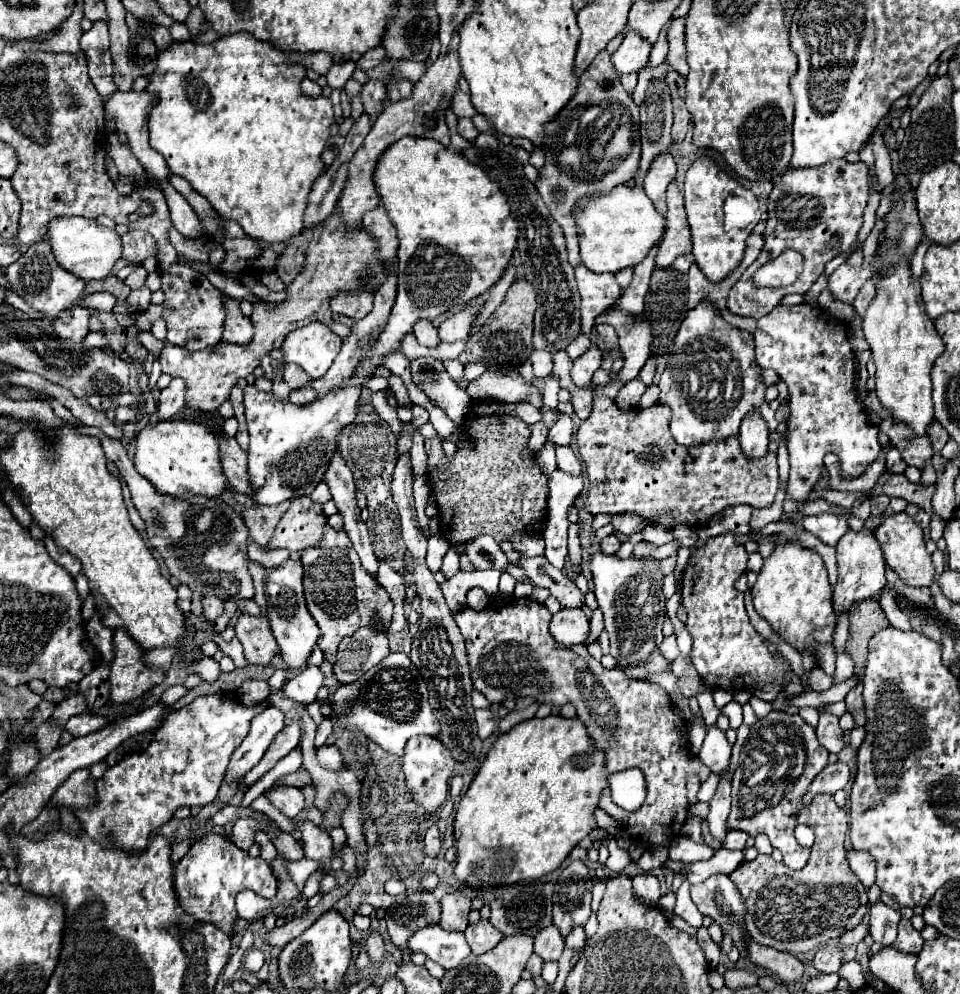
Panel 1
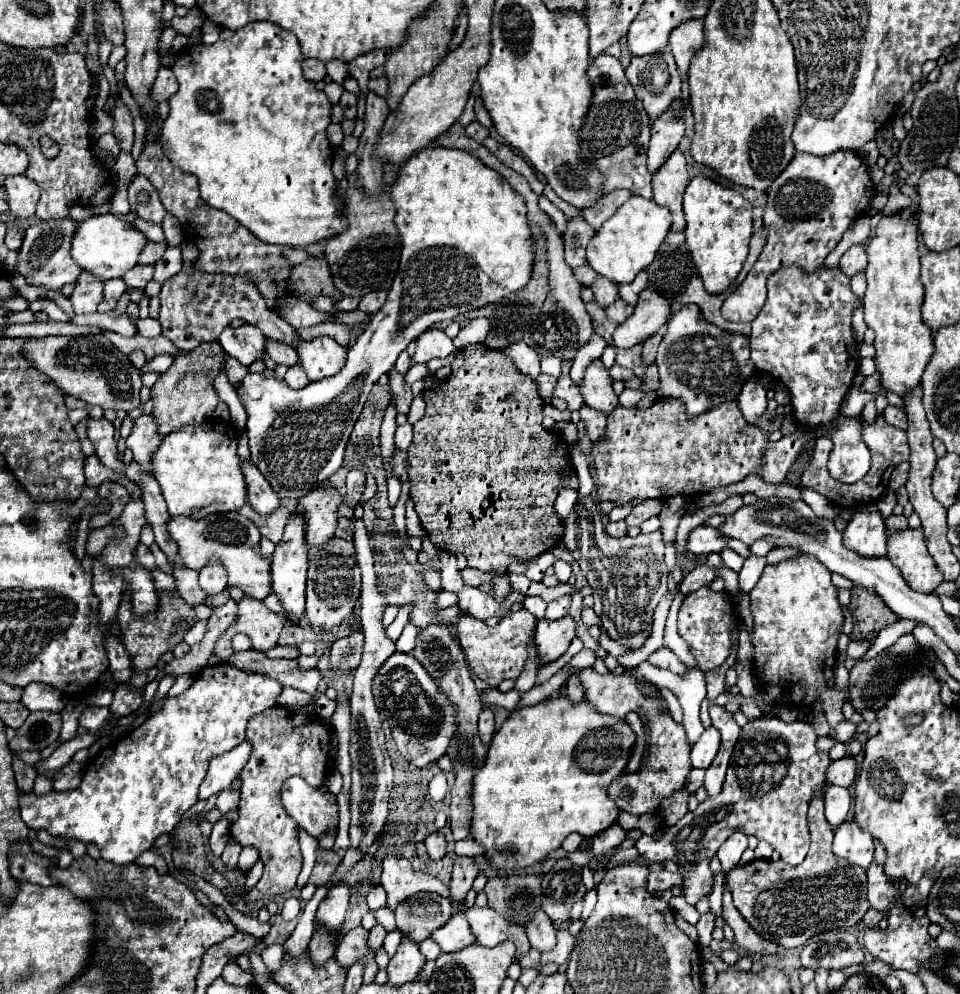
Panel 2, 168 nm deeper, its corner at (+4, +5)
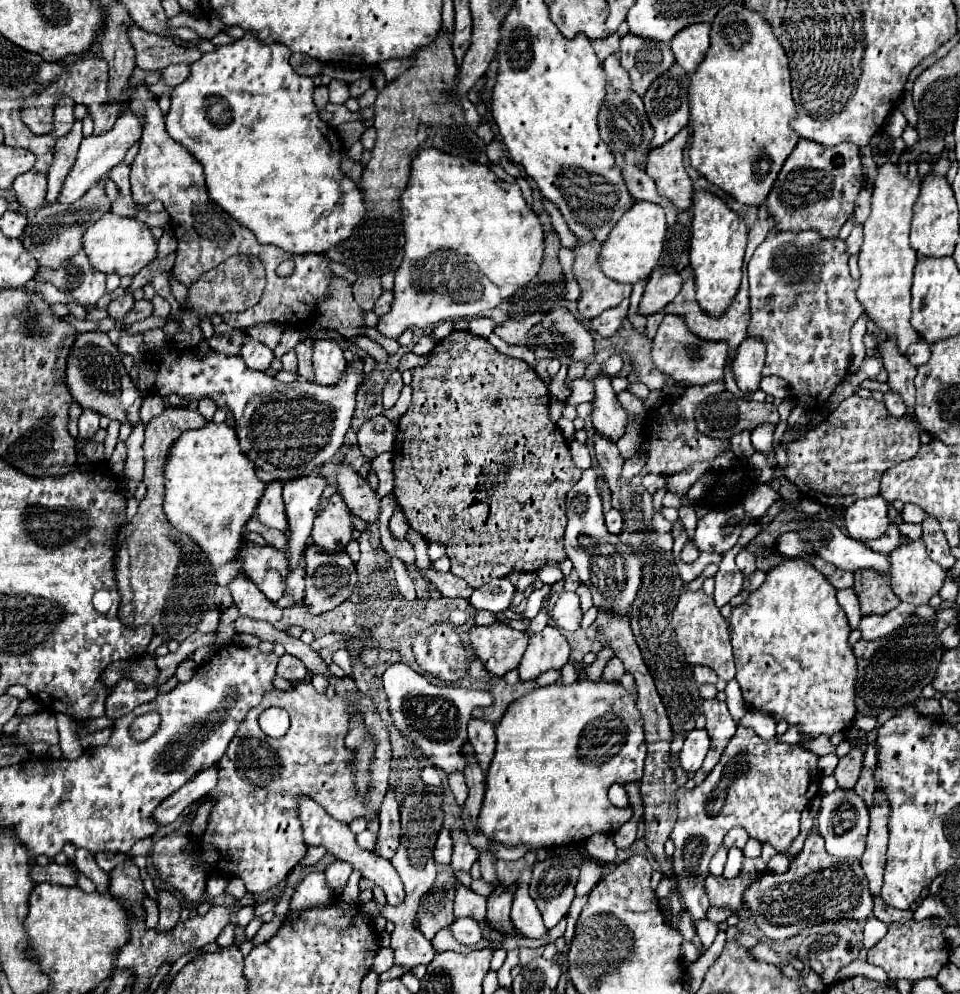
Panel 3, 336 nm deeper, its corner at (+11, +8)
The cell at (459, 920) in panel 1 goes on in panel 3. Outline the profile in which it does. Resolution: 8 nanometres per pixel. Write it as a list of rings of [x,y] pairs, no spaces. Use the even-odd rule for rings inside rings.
[[[459,828],[451,830],[451,838],[453,838],[453,862],[451,862],[451,868],[453,870],[465,870],[469,872],[471,870],[471,864],[477,860],[477,850],[469,844],[467,840],[467,834]]]

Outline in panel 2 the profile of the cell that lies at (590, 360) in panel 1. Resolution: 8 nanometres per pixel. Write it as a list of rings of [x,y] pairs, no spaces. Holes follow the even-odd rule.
[[[594,359],[582,377],[580,393],[588,405],[602,413],[610,413],[618,405],[618,397],[612,391],[612,379],[608,375],[608,369],[602,365],[600,359]]]

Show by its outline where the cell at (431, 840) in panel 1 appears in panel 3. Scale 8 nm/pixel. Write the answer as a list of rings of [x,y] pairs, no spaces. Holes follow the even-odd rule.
[[[443,828],[437,838],[437,846],[435,846],[435,862],[451,864],[451,854],[453,854],[453,842],[451,842],[449,830]]]

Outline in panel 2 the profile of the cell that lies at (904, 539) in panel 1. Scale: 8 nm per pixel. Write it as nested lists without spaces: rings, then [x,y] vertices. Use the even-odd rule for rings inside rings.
[[[922,527],[888,533],[888,559],[902,571],[902,577],[914,591],[934,593],[942,583],[942,573],[926,549]]]

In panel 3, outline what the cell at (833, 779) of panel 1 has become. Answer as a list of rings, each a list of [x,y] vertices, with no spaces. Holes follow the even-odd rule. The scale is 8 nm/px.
[[[853,746],[851,752],[839,760],[839,766],[835,770],[835,778],[841,788],[855,786],[855,782],[861,776],[861,770],[863,770],[863,756],[865,756],[865,752],[859,746]]]

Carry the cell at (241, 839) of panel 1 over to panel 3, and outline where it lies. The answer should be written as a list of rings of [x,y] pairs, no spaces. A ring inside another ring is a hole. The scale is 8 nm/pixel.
[[[303,680],[303,682],[295,684],[291,690],[273,688],[263,696],[263,702],[259,706],[249,710],[249,714],[241,722],[237,734],[233,736],[233,742],[229,742],[229,750],[225,752],[225,758],[221,758],[221,762],[217,762],[219,780],[217,780],[217,786],[209,792],[209,794],[213,794],[215,806],[209,812],[207,830],[198,839],[201,841],[196,845],[191,838],[189,826],[191,826],[191,820],[195,818],[195,812],[197,812],[197,808],[191,808],[191,812],[187,814],[187,820],[181,828],[177,828],[171,834],[161,836],[153,844],[153,850],[151,850],[153,866],[157,868],[161,880],[165,884],[169,884],[169,888],[175,888],[177,892],[181,892],[187,902],[199,902],[201,900],[201,896],[205,894],[205,888],[207,888],[207,880],[213,874],[221,874],[227,878],[231,878],[231,876],[241,878],[245,882],[245,888],[253,894],[267,892],[269,888],[283,882],[287,878],[287,874],[295,868],[295,864],[299,864],[303,860],[303,856],[307,852],[307,846],[303,842],[299,812],[297,812],[299,800],[303,796],[309,796],[315,802],[327,802],[327,812],[335,814],[335,820],[345,822],[345,824],[353,822],[355,818],[367,818],[369,820],[369,818],[379,814],[383,796],[389,790],[389,772],[391,772],[389,762],[391,762],[389,730],[381,722],[379,710],[369,696],[357,692],[355,696],[337,696],[335,694],[333,698],[327,698],[325,694],[321,694],[313,688],[311,680]],[[271,706],[285,708],[291,716],[291,728],[283,738],[271,738],[271,736],[263,734],[263,730],[259,728],[259,722],[257,722],[259,714]],[[355,710],[363,714],[365,728],[375,742],[375,752],[373,752],[373,762],[371,762],[371,778],[369,778],[369,786],[367,786],[365,796],[359,794],[357,786],[355,786],[355,776],[353,776],[355,752],[345,746],[345,736],[349,734],[349,720],[351,720]],[[196,848],[201,857],[199,864],[195,864],[195,856],[193,856]]]

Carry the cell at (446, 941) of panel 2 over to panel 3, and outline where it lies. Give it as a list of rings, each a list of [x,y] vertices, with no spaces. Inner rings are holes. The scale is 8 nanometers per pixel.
[[[457,918],[451,924],[451,932],[457,938],[457,942],[465,944],[465,946],[473,946],[483,938],[483,932],[473,918]]]

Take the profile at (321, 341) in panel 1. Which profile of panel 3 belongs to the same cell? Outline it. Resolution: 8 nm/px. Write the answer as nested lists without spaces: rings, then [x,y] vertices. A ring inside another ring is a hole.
[[[317,340],[313,344],[313,368],[317,384],[335,386],[347,370],[347,362],[339,344],[331,340]]]

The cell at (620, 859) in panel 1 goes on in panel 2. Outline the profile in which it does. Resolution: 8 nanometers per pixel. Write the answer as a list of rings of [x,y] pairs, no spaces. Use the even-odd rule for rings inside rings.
[[[774,715],[752,719],[742,727],[734,745],[720,797],[708,797],[696,811],[688,811],[676,825],[664,831],[662,839],[656,841],[650,835],[642,835],[634,847],[642,853],[644,861],[650,859],[648,863],[662,859],[678,863],[678,871],[684,875],[684,897],[690,905],[696,905],[704,889],[712,891],[712,871],[708,863],[734,831],[768,841],[788,865],[800,865],[810,849],[806,823],[808,805],[814,791],[826,783],[824,773],[828,763],[828,753],[816,747],[812,723],[786,723]]]

